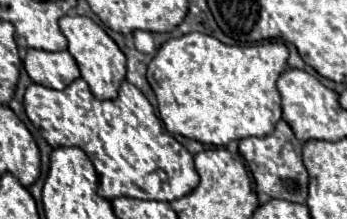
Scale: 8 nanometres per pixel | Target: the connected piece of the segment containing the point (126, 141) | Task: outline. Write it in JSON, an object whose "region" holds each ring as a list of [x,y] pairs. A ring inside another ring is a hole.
{"region":[[[75,79],[63,91],[31,83],[23,107],[51,147],[79,147],[87,153],[99,175],[97,193],[109,201],[115,197],[175,201],[199,185],[193,155],[165,131],[151,103],[129,81],[121,81],[119,95],[111,101],[95,99],[83,79]]]}

